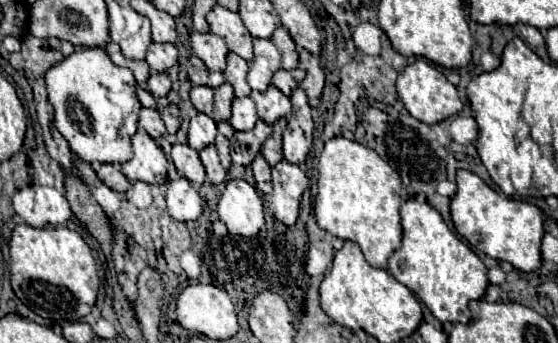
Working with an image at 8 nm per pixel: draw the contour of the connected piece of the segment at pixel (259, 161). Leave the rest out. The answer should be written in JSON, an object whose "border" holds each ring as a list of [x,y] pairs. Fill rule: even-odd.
{"border":[[[261,154],[255,156],[253,160],[253,172],[255,172],[255,184],[257,188],[263,192],[263,194],[269,194],[271,192],[271,166],[265,162],[265,158]]]}

